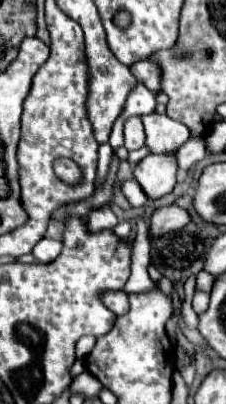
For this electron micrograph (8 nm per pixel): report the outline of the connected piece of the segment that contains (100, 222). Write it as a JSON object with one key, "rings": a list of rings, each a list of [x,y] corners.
{"rings":[[[99,208],[99,210],[93,210],[91,216],[89,216],[89,224],[87,224],[87,230],[93,234],[93,232],[101,232],[101,230],[107,230],[107,228],[115,228],[117,226],[117,218],[115,214],[111,212],[111,208]]]}

